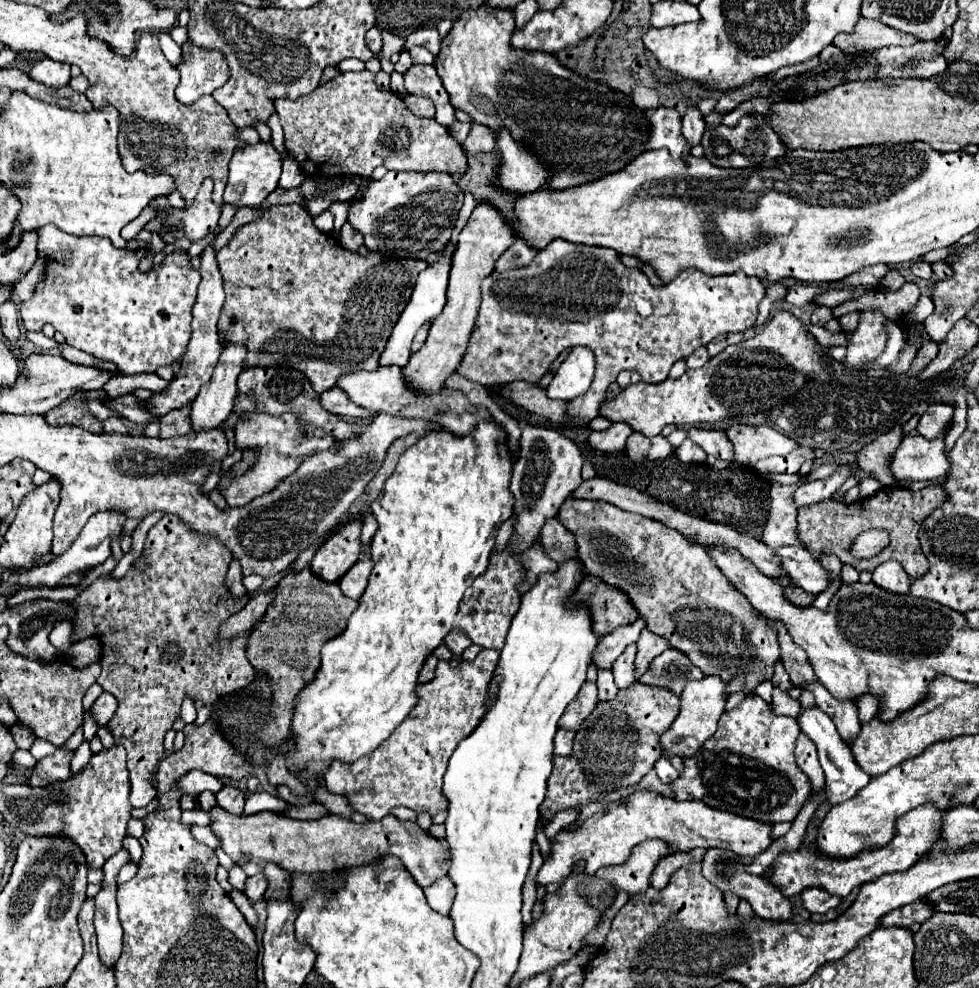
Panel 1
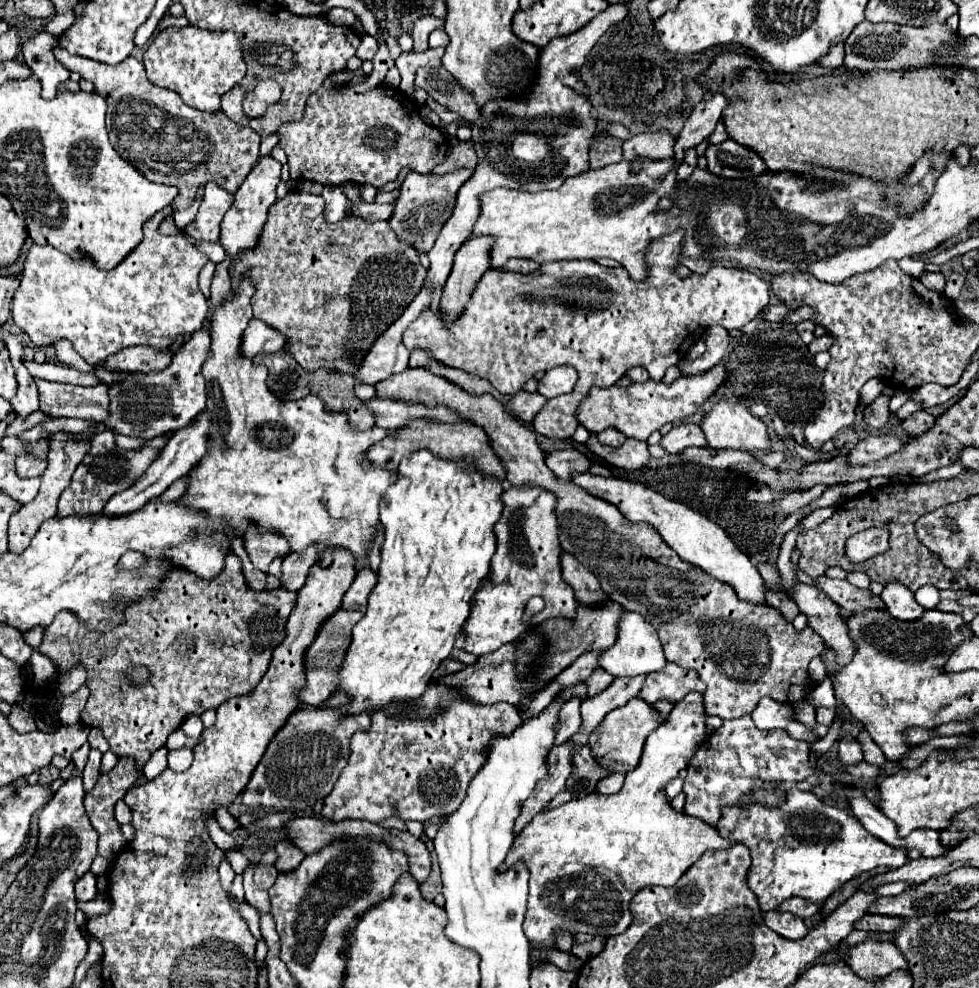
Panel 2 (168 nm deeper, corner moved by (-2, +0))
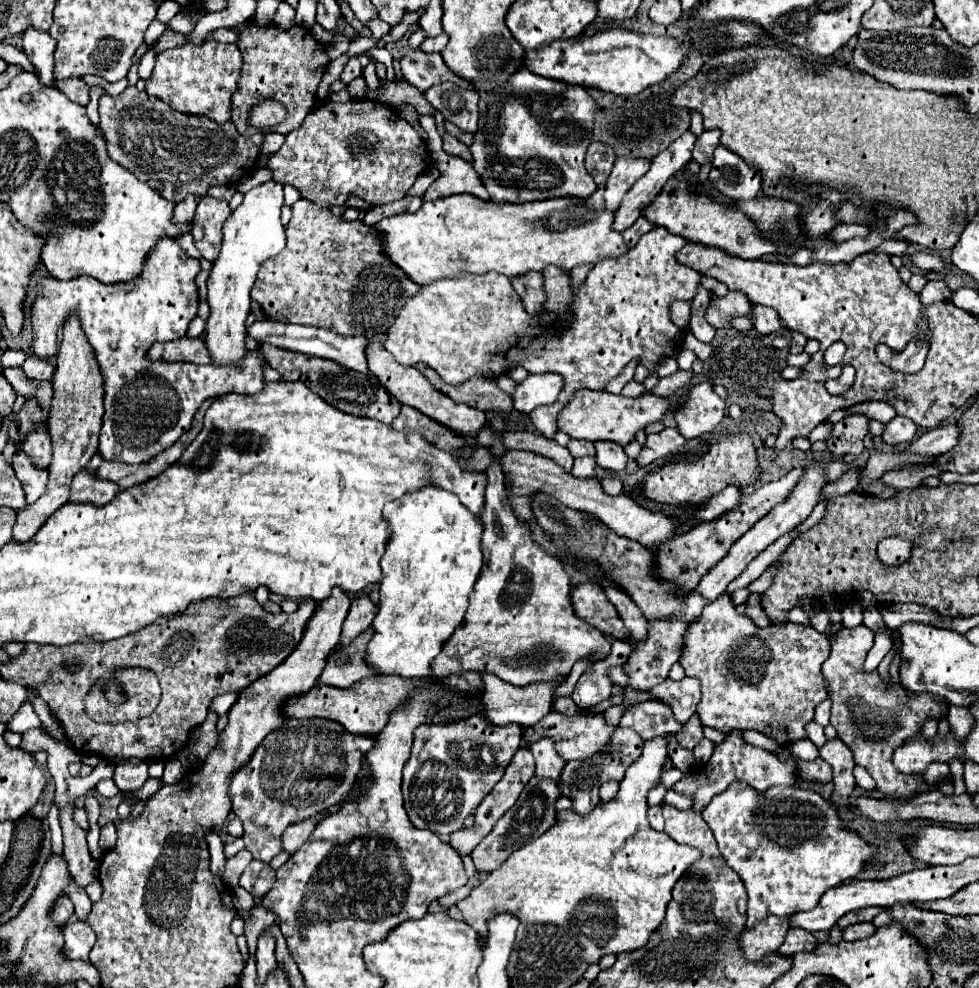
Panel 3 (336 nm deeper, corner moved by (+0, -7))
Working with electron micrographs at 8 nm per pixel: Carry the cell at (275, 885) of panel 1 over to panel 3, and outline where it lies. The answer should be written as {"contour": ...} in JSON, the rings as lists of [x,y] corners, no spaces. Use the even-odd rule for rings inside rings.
{"contour":[[[320,812],[320,814],[308,818],[308,820],[304,820],[304,822],[292,824],[292,826],[284,832],[284,838],[282,838],[284,850],[286,850],[288,854],[294,854],[294,852],[308,840],[308,836],[310,836],[312,830],[316,828],[316,824],[318,824],[322,818],[326,818],[326,816],[328,816],[326,812]]]}

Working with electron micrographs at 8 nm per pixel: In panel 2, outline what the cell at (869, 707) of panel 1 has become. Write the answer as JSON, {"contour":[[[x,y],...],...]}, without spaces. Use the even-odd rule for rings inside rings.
{"contour":[[[863,729],[857,740],[861,744],[864,760],[870,764],[882,766],[886,762],[882,750],[874,743],[869,733]]]}

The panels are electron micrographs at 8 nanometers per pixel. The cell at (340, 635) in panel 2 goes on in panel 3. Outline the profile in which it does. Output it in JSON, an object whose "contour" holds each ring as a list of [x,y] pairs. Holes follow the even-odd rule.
{"contour":[[[372,628],[362,632],[350,646],[336,648],[328,662],[324,672],[320,674],[322,684],[336,686],[336,688],[348,688],[354,682],[372,676],[372,670],[368,670],[368,664],[364,662],[364,650],[372,638]]]}

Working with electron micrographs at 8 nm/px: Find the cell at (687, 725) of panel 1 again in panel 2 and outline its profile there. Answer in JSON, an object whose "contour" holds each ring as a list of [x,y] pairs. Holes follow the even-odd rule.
{"contour":[[[688,693],[682,701],[674,705],[668,719],[648,735],[644,743],[644,753],[638,767],[626,775],[624,787],[616,795],[600,795],[592,793],[584,799],[572,799],[570,803],[548,809],[536,815],[514,839],[510,855],[504,867],[514,865],[518,859],[524,859],[530,869],[530,895],[528,895],[528,911],[524,921],[524,933],[530,939],[532,955],[530,961],[546,961],[542,953],[536,949],[542,945],[554,945],[552,933],[554,929],[566,929],[572,933],[590,933],[590,935],[618,935],[626,931],[632,921],[628,911],[628,901],[634,893],[646,885],[662,885],[672,887],[682,873],[698,861],[698,857],[706,849],[728,849],[736,845],[732,839],[726,839],[718,833],[718,829],[704,819],[688,815],[684,811],[676,811],[672,803],[666,799],[664,787],[679,772],[688,767],[690,759],[702,747],[708,737],[706,731],[706,711],[704,711],[704,695]]]}

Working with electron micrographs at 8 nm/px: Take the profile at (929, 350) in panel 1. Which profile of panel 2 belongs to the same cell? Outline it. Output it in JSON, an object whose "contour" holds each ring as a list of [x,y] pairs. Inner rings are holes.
{"contour":[[[879,395],[873,403],[864,410],[864,420],[872,429],[882,428],[890,416],[889,401],[891,398]]]}

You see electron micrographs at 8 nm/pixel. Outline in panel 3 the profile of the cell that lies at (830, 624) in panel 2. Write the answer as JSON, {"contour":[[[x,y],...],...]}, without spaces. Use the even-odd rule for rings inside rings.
{"contour":[[[866,626],[842,628],[834,638],[830,638],[830,642],[832,652],[822,666],[828,696],[832,698],[830,722],[836,728],[838,738],[854,752],[854,762],[870,772],[884,798],[912,798],[934,790],[926,784],[922,774],[904,774],[896,770],[892,764],[892,754],[902,746],[902,742],[916,738],[928,718],[944,718],[950,706],[948,700],[932,694],[910,696],[894,680],[886,686],[878,670],[864,672],[866,654],[874,644],[874,634]]]}

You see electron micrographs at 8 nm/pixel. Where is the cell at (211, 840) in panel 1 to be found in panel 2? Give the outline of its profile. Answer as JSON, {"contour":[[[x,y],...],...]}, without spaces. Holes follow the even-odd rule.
{"contour":[[[226,851],[226,859],[228,859],[228,863],[232,865],[232,869],[236,871],[236,873],[242,873],[244,869],[246,869],[246,855],[234,855],[234,851]]]}

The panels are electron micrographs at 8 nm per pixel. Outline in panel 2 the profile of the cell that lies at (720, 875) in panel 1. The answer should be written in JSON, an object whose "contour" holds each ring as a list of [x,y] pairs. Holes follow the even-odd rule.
{"contour":[[[774,909],[774,911],[766,911],[762,915],[764,915],[764,923],[772,931],[780,933],[786,939],[800,939],[800,937],[804,937],[808,933],[806,923],[802,919],[790,915],[790,913],[782,913],[782,911]]]}

